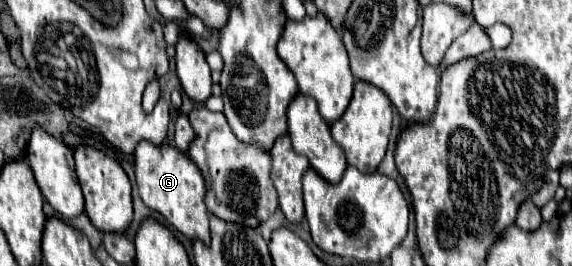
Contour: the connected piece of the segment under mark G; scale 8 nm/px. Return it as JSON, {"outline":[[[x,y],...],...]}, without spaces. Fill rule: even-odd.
{"outline":[[[141,141],[135,149],[135,179],[143,203],[161,213],[179,233],[187,239],[199,239],[211,243],[209,237],[209,213],[205,207],[205,181],[197,165],[173,145],[153,145]]]}

